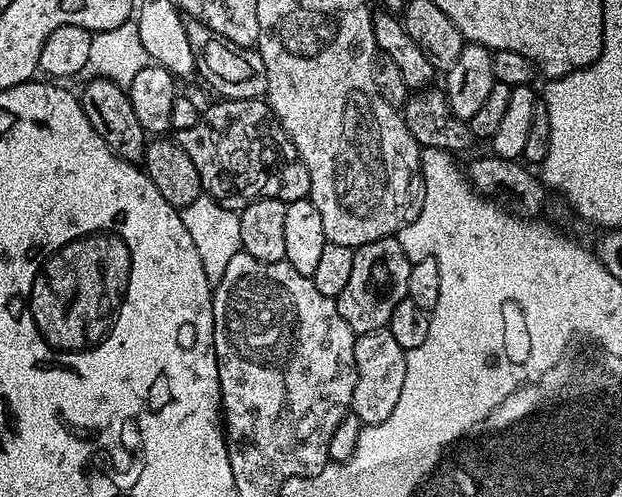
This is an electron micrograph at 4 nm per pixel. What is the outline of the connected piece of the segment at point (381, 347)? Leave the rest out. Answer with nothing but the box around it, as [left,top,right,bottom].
[350,330,406,426]

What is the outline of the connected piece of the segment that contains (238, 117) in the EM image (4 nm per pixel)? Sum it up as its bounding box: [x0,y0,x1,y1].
[176,100,310,210]

